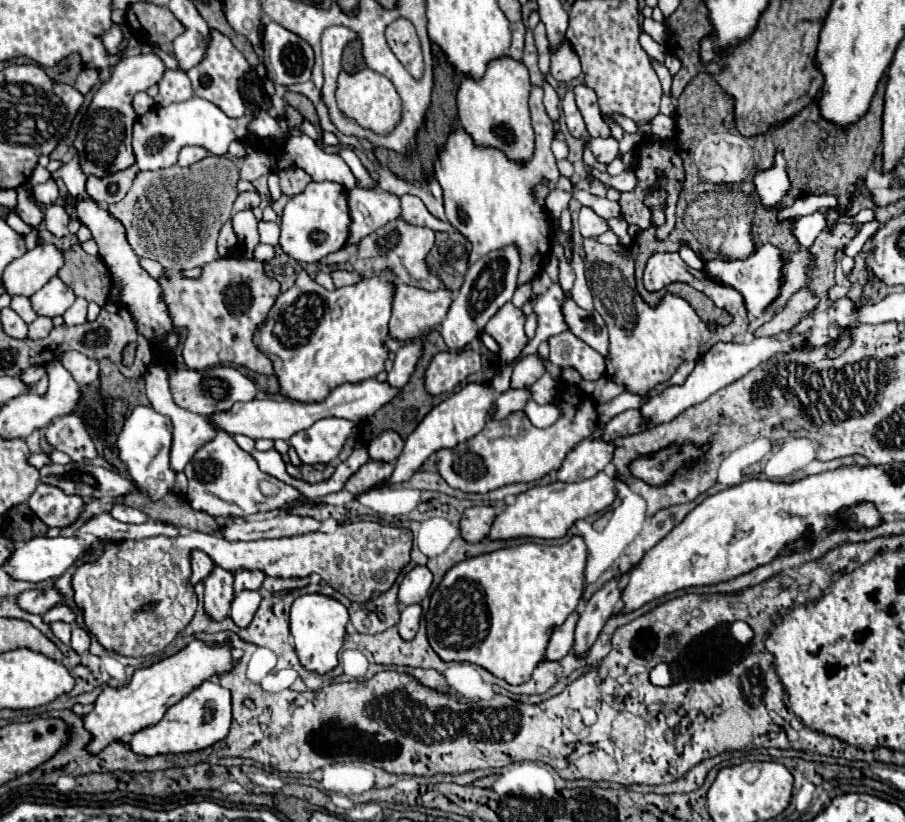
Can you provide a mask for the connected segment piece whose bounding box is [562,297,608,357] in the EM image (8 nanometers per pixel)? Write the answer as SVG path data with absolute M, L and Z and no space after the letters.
M566 297L562 311L570 331L592 349L596 349L602 357L608 357L608 329L600 313L580 309L570 297Z

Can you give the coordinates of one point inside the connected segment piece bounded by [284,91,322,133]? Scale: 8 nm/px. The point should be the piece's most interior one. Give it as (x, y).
(301, 102)

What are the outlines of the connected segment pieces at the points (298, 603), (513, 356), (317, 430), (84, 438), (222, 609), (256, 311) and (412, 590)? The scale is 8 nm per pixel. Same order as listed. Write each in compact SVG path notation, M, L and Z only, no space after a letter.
M308 593L298 597L290 609L290 631L294 637L294 649L300 663L314 673L328 673L338 665L338 651L344 643L348 623L348 609L322 593Z
M506 303L484 327L484 331L490 333L500 345L500 359L506 365L516 361L528 343L524 323L526 315L522 313L522 309L514 307L512 303Z
M328 417L292 435L290 445L304 463L330 463L338 457L344 443L354 435L356 425L352 421Z
M76 413L54 419L52 425L44 431L44 435L50 447L70 455L72 461L94 459L98 455L84 419Z
M214 567L208 579L204 579L204 609L206 613L220 621L230 613L230 603L234 599L234 573L222 567Z
M234 257L216 259L202 267L200 279L184 279L178 273L168 273L168 279L160 279L160 285L162 285L162 293L168 303L168 311L172 315L174 325L188 329L182 357L190 369L200 371L200 369L208 369L218 363L230 361L230 363L248 367L262 375L274 373L272 361L262 351L258 351L258 347L252 341L256 331L268 317L268 311L274 307L274 303L280 295L280 281L276 281L274 277L268 277L264 273L264 263L260 263L256 259L234 259Z
M414 567L410 573L404 575L404 581L400 583L400 591L398 591L398 599L404 605L412 605L412 603L420 603L426 595L428 589L432 585L432 573L428 571L428 567Z

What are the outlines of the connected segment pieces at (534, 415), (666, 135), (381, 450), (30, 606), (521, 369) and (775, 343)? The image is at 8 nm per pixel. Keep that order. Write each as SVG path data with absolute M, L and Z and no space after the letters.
M528 399L526 401L526 407L524 407L524 413L528 415L530 423L534 427L550 427L558 417L560 417L560 411L554 403L548 403L548 405L538 405L536 401Z
M658 113L654 119L652 119L652 133L660 135L664 141L670 141L674 137L674 119L672 117L666 117L662 113Z
M382 431L370 445L368 453L376 461L394 461L402 453L404 441L396 431Z
M50 587L50 589L34 589L34 591L24 591L18 597L18 605L24 611L30 613L38 613L44 615L48 609L52 609L54 605L58 605L62 601L62 595L58 589Z
M538 353L522 357L512 373L512 389L526 389L546 373L546 363Z
M808 329L806 333L798 333L798 335L790 335L786 339L780 337L754 337L748 343L716 343L698 363L696 369L690 373L690 377L686 379L684 385L680 387L668 387L662 395L652 397L648 403L642 405L642 413L646 417L650 417L648 427L654 427L658 423L670 421L676 415L680 415L684 409L702 403L704 399L708 399L712 393L720 391L722 387L738 381L740 377L744 377L748 371L756 369L760 363L766 363L772 355L776 353L784 353L784 351L796 351L796 349L818 349L824 347L828 343L828 329Z

